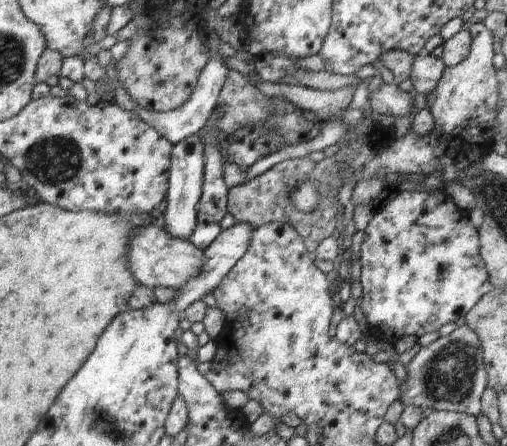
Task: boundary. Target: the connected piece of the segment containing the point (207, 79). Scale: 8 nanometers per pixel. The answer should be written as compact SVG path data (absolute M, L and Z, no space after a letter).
M218 54L215 58L210 58L208 64L203 68L203 71L199 74L195 90L191 92L191 97L183 106L179 106L179 108L175 108L175 110L171 110L170 112L160 112L145 110L139 104L134 104L136 106L135 113L138 114L144 123L149 124L153 130L159 132L160 136L163 136L172 145L178 144L185 140L187 136L192 136L205 127L209 116L212 114L212 110L218 104L223 84L227 79L227 74L229 74L229 68L225 63L224 56Z

